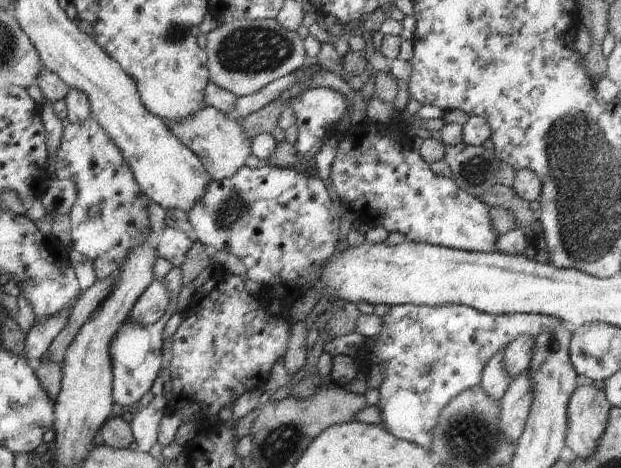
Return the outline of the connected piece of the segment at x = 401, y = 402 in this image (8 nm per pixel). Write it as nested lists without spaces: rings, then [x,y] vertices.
[[[404,304],[389,306],[388,311],[380,317],[382,325],[380,331],[369,337],[352,361],[362,371],[370,369],[372,365],[378,365],[382,373],[382,382],[377,387],[379,399],[377,406],[380,414],[380,425],[390,431],[396,438],[406,440],[418,445],[428,452],[432,445],[430,429],[436,425],[436,419],[444,405],[462,393],[464,389],[470,389],[479,385],[482,369],[486,361],[498,353],[502,347],[509,344],[520,335],[538,335],[539,333],[552,333],[552,329],[562,323],[558,317],[540,314],[485,314],[468,306],[460,304],[448,304],[438,306],[423,306],[416,304]]]

